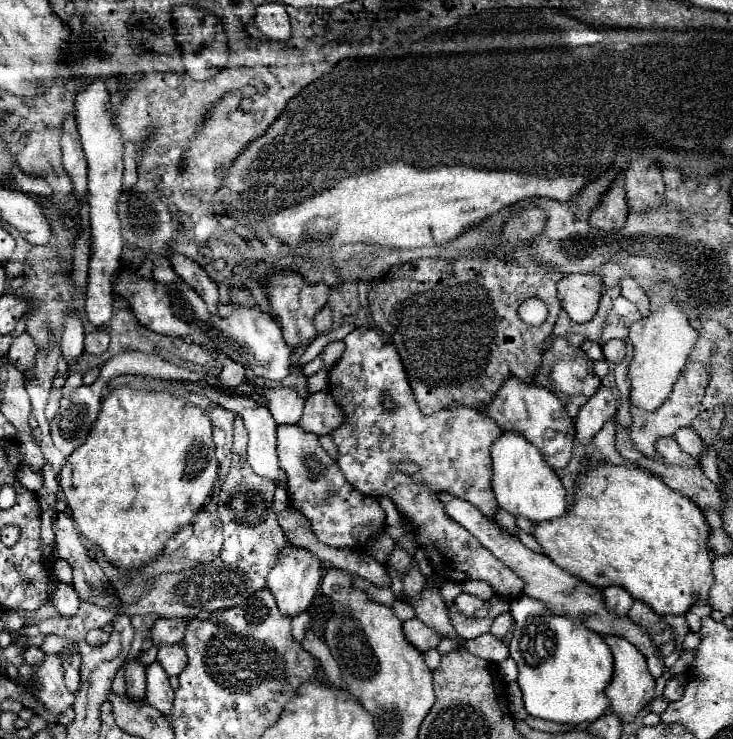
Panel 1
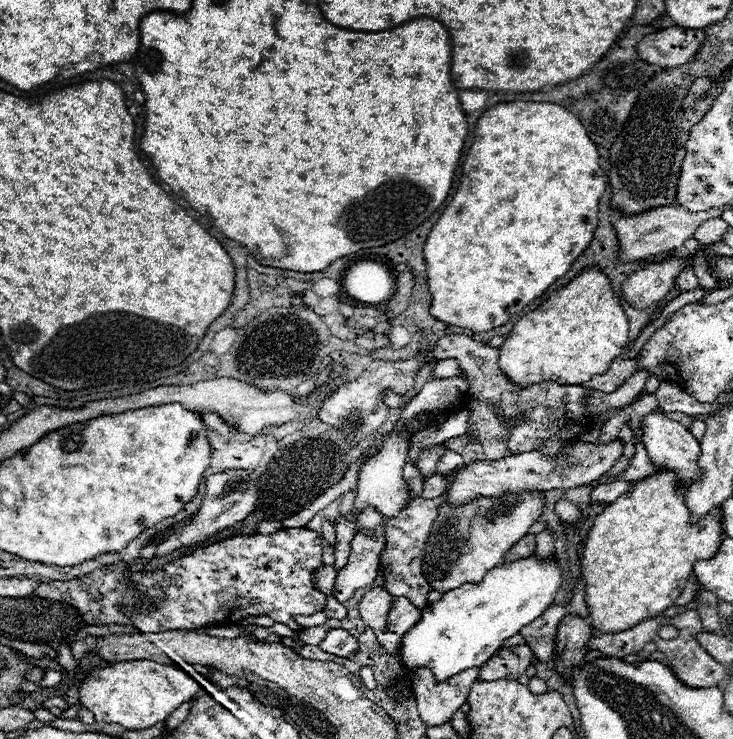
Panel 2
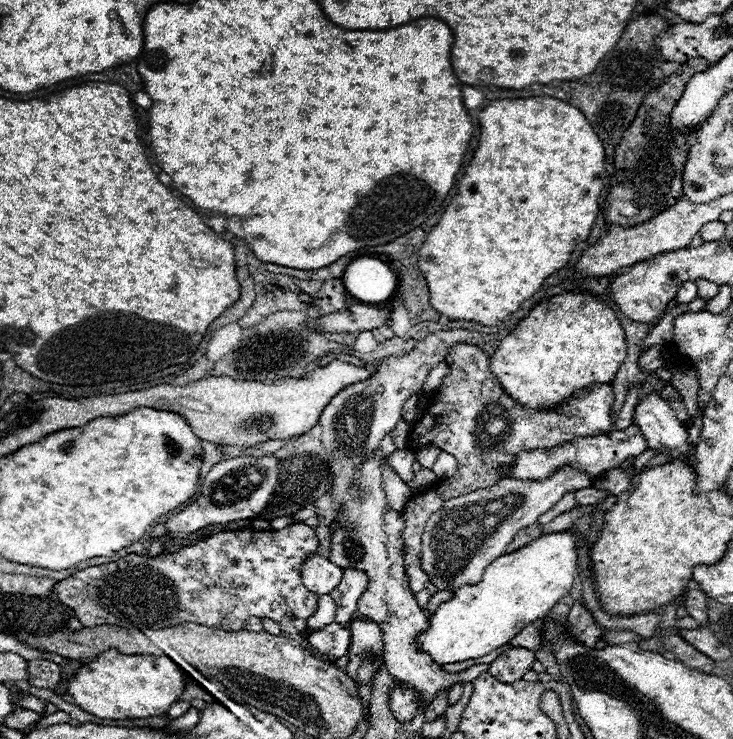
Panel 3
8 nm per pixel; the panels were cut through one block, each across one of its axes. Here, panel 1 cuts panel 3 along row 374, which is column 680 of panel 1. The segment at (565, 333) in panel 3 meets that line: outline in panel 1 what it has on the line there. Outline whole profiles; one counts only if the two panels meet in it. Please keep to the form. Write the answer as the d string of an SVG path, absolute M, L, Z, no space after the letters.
M594 458L582 464L586 470L576 476L572 510L568 510L562 518L540 522L532 528L532 536L540 544L542 552L554 564L592 586L606 588L618 584L626 588L636 600L646 602L660 616L686 614L694 604L694 594L706 598L714 576L706 544L710 530L698 506L676 490L670 490L658 476L648 474L646 470L594 462Z

